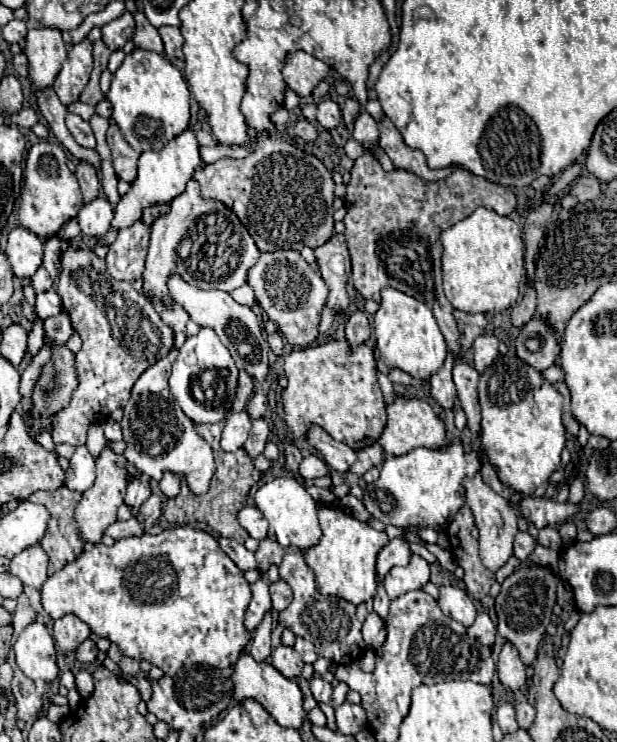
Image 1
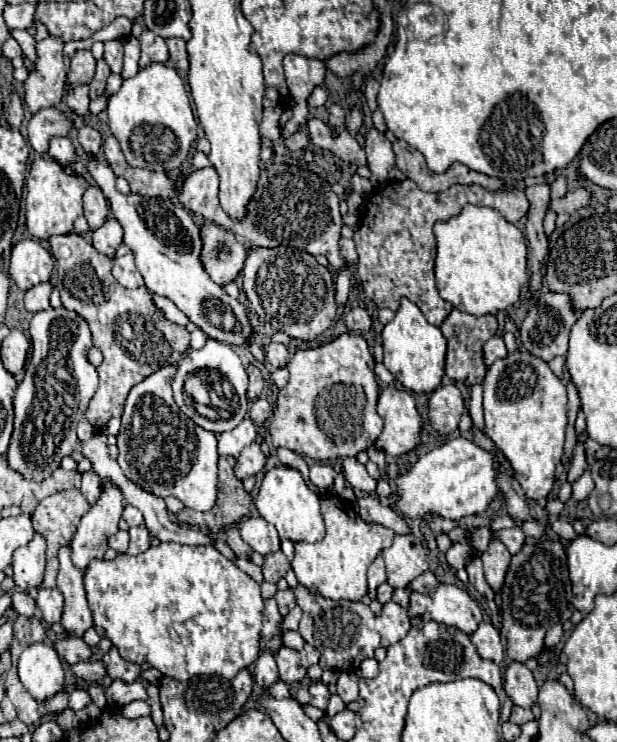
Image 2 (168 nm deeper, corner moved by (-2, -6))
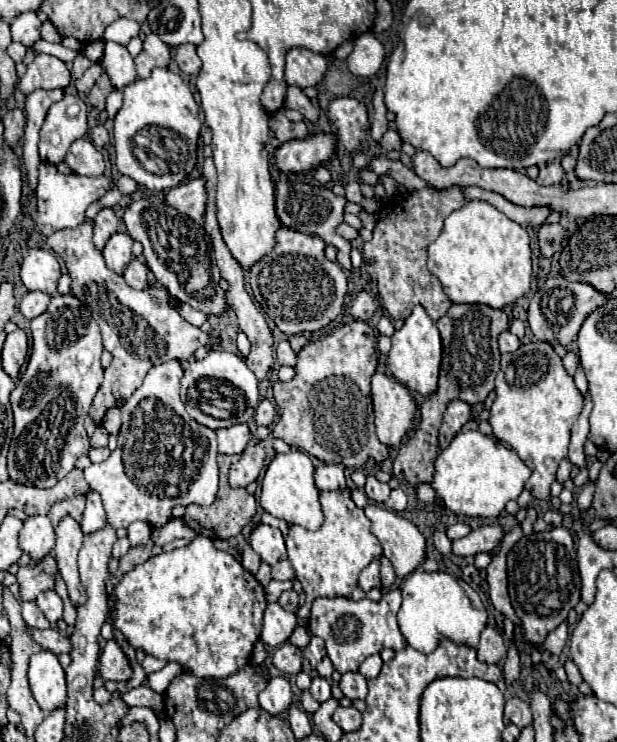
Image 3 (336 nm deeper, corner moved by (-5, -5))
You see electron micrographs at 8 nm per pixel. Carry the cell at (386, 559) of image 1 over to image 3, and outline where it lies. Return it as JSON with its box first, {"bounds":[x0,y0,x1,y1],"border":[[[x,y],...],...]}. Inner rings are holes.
{"bounds":[358,560,380,592],"border":[[[374,560],[374,562],[370,562],[370,564],[360,572],[358,586],[368,592],[370,588],[376,588],[378,584],[380,584],[380,562]]]}

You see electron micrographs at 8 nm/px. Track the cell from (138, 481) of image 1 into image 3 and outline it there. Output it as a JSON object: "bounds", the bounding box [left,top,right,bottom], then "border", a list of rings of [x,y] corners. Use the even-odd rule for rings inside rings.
{"bounds":[128,522,150,546],"border":[[[132,522],[128,526],[128,540],[132,546],[138,546],[138,544],[146,544],[150,540],[150,524],[148,522]]]}

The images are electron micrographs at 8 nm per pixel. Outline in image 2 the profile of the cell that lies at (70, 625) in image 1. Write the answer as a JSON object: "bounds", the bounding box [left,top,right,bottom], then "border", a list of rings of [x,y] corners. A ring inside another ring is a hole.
{"bounds":[57,545,93,637],"border":[[[65,545],[59,549],[59,573],[57,573],[57,589],[65,597],[65,609],[61,625],[65,631],[81,637],[89,627],[93,627],[91,609],[87,605],[85,587],[83,587],[83,571],[79,571],[71,563],[71,547]]]}

